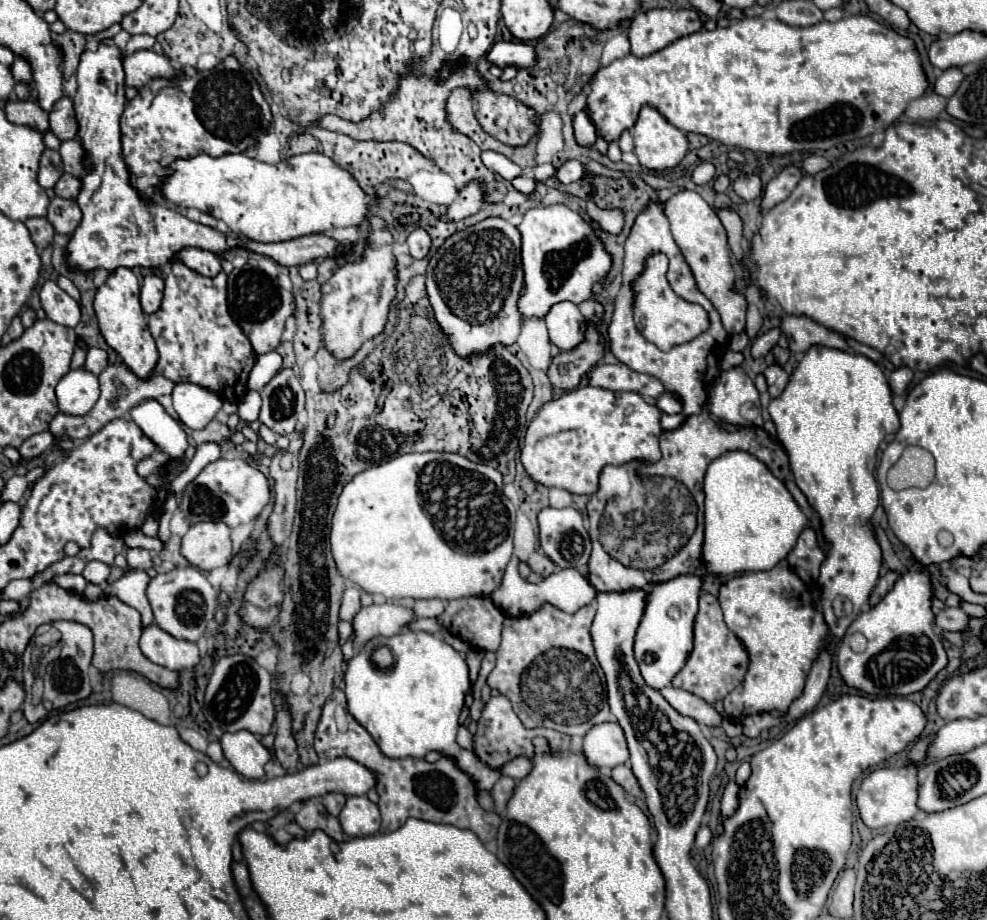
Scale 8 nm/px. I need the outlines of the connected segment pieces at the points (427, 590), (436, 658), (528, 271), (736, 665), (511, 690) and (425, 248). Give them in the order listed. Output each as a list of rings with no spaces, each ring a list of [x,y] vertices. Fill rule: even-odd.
[[[408,453],[400,455],[392,461],[386,461],[382,465],[370,467],[348,481],[338,497],[336,511],[332,515],[332,531],[330,531],[330,545],[332,545],[332,557],[336,563],[336,569],[342,577],[354,581],[358,587],[362,587],[366,593],[380,593],[388,599],[462,599],[472,595],[490,595],[498,583],[502,581],[502,571],[506,569],[510,557],[512,557],[512,537],[514,537],[514,511],[516,507],[510,503],[510,499],[502,493],[502,475],[488,465],[470,463],[462,455],[454,453]]]
[[[402,631],[394,637],[378,637],[372,639],[362,647],[358,655],[346,665],[346,697],[348,697],[348,711],[352,717],[372,735],[376,745],[386,757],[404,759],[404,757],[424,757],[428,751],[440,751],[442,755],[458,761],[458,767],[470,775],[478,789],[490,789],[498,779],[500,771],[482,763],[474,753],[462,753],[462,747],[456,743],[458,731],[458,717],[464,705],[464,695],[468,691],[468,665],[462,653],[454,651],[442,639],[432,637],[430,633],[422,631]],[[378,647],[388,647],[394,653],[394,663],[390,667],[378,667],[372,659]]]
[[[564,205],[534,207],[526,211],[518,231],[522,235],[524,265],[524,291],[518,309],[524,317],[544,317],[546,311],[562,299],[580,303],[594,297],[594,285],[610,271],[610,255],[594,235],[592,225],[588,225],[576,211]]]
[[[702,593],[698,615],[694,619],[694,649],[686,665],[682,667],[682,671],[672,679],[672,687],[690,691],[700,699],[704,699],[706,703],[714,705],[716,701],[724,699],[732,689],[736,689],[742,683],[748,665],[750,659],[746,647],[736,635],[730,635],[730,629],[722,619],[722,609],[718,605],[718,599],[710,593]]]
[[[546,605],[532,615],[506,617],[502,643],[496,651],[496,667],[486,683],[510,699],[526,727],[550,727],[582,737],[594,725],[612,719],[604,671],[598,665],[590,639],[594,613],[592,605],[584,605],[572,615]]]
[[[418,227],[408,235],[408,247],[410,247],[410,255],[416,259],[422,259],[428,251],[430,251],[430,235],[426,229]]]

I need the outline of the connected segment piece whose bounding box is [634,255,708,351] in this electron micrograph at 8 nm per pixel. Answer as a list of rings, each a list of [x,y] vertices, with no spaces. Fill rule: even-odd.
[[[652,255],[646,259],[642,275],[634,281],[634,321],[638,323],[638,331],[642,331],[642,335],[646,335],[646,339],[650,339],[662,351],[668,351],[674,347],[674,343],[694,339],[694,335],[700,335],[708,327],[708,315],[702,307],[686,303],[684,299],[678,299],[674,291],[670,291],[670,285],[666,283],[666,267],[666,255]]]

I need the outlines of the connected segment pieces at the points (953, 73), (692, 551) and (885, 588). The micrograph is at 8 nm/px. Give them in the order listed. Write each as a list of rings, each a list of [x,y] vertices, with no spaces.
[[[950,67],[950,69],[946,69],[946,71],[938,77],[938,81],[936,81],[936,85],[934,85],[934,91],[936,91],[938,95],[950,97],[950,95],[954,95],[954,91],[960,87],[962,81],[964,81],[964,73],[960,71],[960,67]]]
[[[698,525],[694,535],[688,539],[688,543],[662,567],[658,567],[658,583],[668,581],[678,575],[690,575],[702,565],[702,541],[704,541],[704,525]]]
[[[888,571],[880,581],[878,581],[878,585],[874,587],[874,591],[870,593],[870,605],[874,607],[890,589],[892,589],[892,585],[896,583],[896,579],[898,579],[900,575],[896,573],[896,571]]]

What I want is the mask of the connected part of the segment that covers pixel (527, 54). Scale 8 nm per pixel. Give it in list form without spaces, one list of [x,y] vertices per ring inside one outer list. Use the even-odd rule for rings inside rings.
[[[494,43],[492,49],[488,51],[486,59],[498,67],[516,67],[516,69],[526,69],[536,63],[534,47],[526,43]]]

